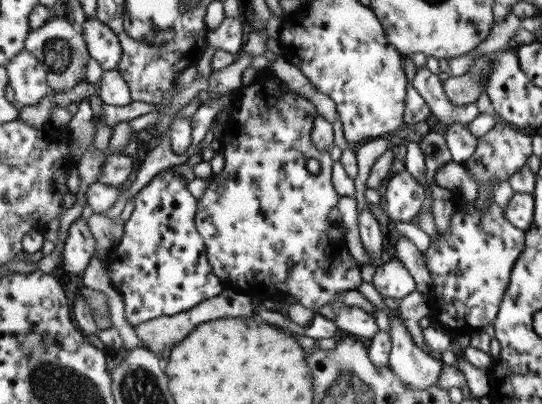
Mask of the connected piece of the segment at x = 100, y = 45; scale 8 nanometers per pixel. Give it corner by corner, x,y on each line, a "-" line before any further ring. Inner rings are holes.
87,18
82,32
91,57
103,70
116,70
123,58
123,44
117,32
97,18

